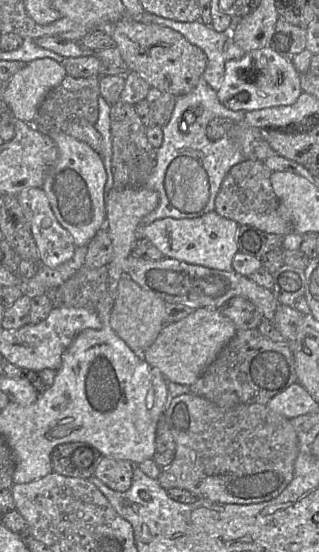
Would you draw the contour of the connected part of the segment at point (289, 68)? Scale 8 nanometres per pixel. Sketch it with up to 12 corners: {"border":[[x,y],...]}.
{"border":[[268,46],[227,61],[216,93],[249,112],[294,104],[291,60]]}

